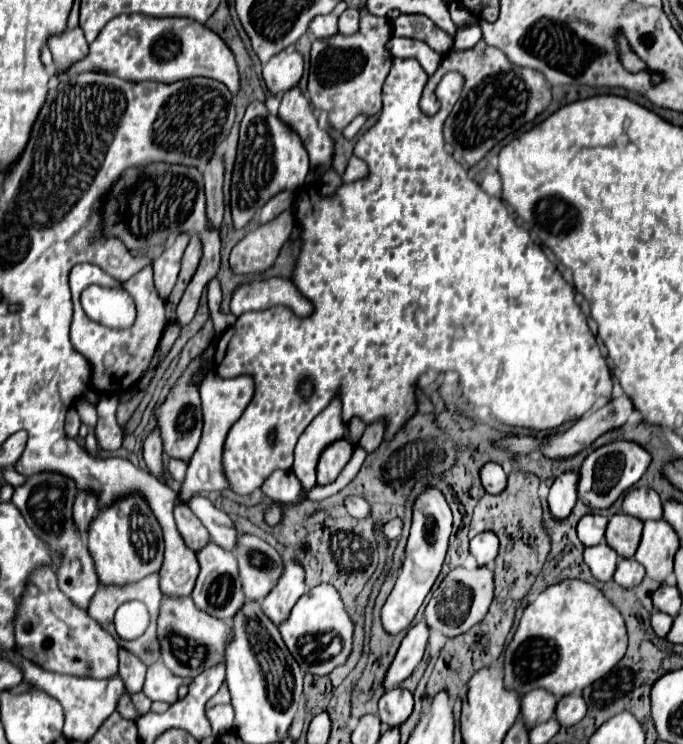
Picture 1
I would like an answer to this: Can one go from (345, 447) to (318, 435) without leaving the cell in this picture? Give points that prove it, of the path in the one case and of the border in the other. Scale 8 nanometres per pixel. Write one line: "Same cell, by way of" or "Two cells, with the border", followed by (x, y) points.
Two cells, with the border (316, 483), (316, 467), (321, 452), (329, 444), (332, 444), (335, 440), (340, 440), (344, 437)

